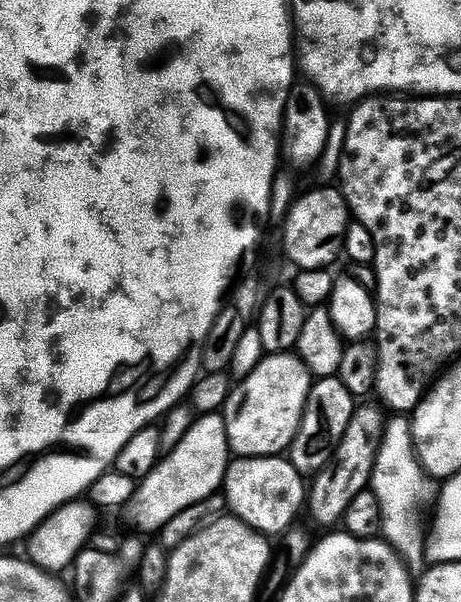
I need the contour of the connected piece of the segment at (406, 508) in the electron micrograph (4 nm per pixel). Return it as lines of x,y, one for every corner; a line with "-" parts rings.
394,415
386,422
386,434
382,437
382,446
376,455
374,474
370,480
376,499
380,499
382,516
382,537
398,553
398,557
410,570
411,574
421,575
426,572
426,534
427,526
422,525
422,512
426,504
436,497
436,485
418,461
414,450
412,425
405,416

